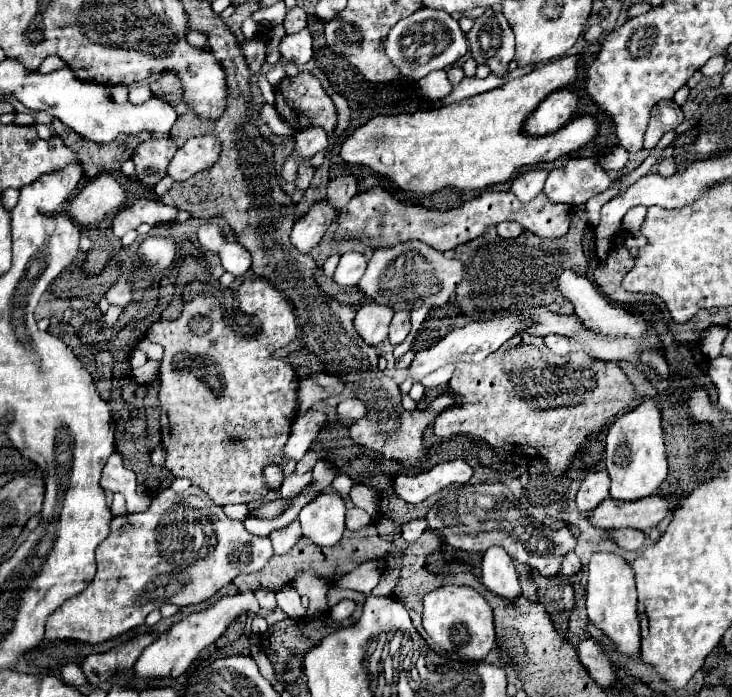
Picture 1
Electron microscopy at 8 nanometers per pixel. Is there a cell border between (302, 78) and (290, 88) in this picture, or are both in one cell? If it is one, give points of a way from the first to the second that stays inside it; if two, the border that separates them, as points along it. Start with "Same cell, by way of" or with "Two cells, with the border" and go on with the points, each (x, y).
Same cell, by way of (296, 84)

